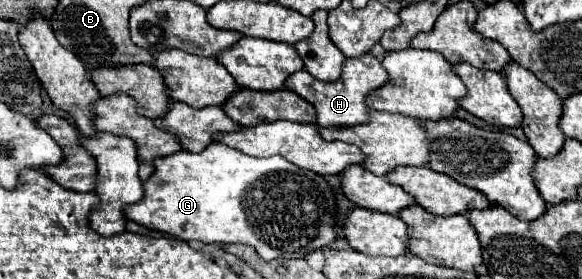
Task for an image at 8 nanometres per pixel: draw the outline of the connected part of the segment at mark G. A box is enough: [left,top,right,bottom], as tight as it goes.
[125,142,337,260]

